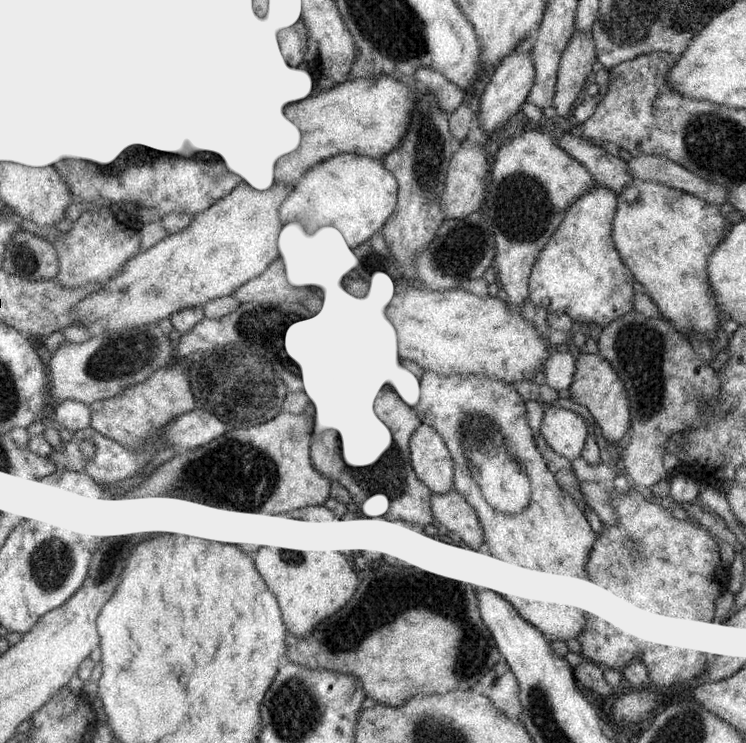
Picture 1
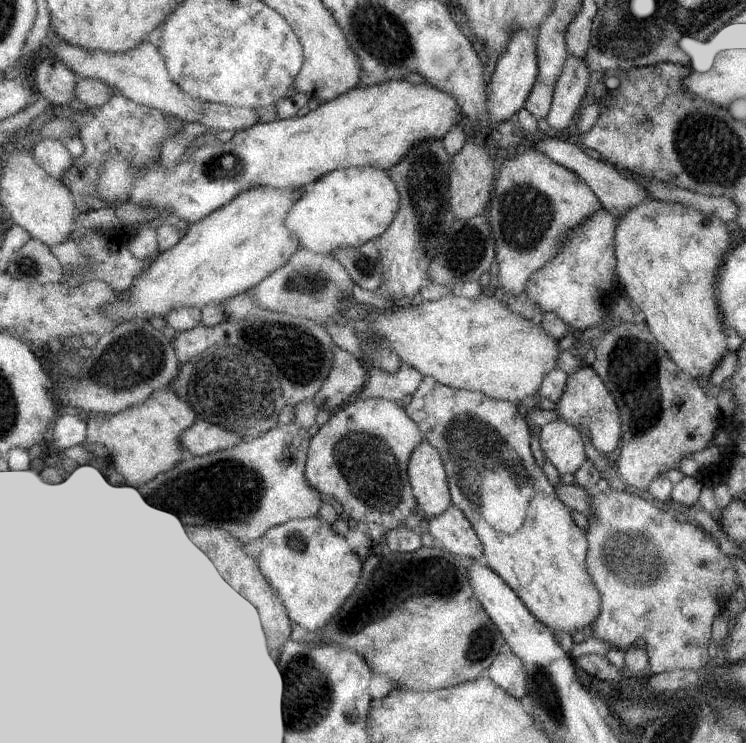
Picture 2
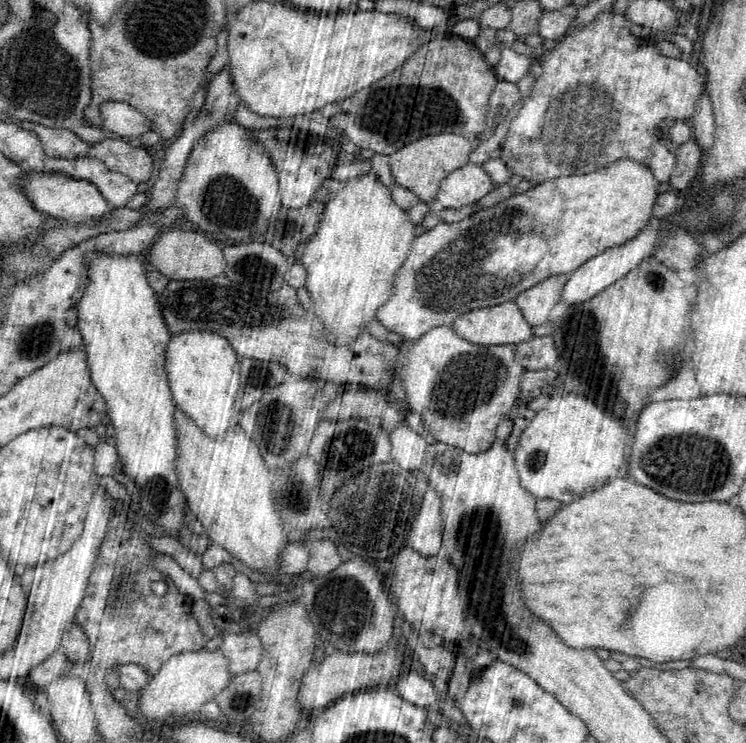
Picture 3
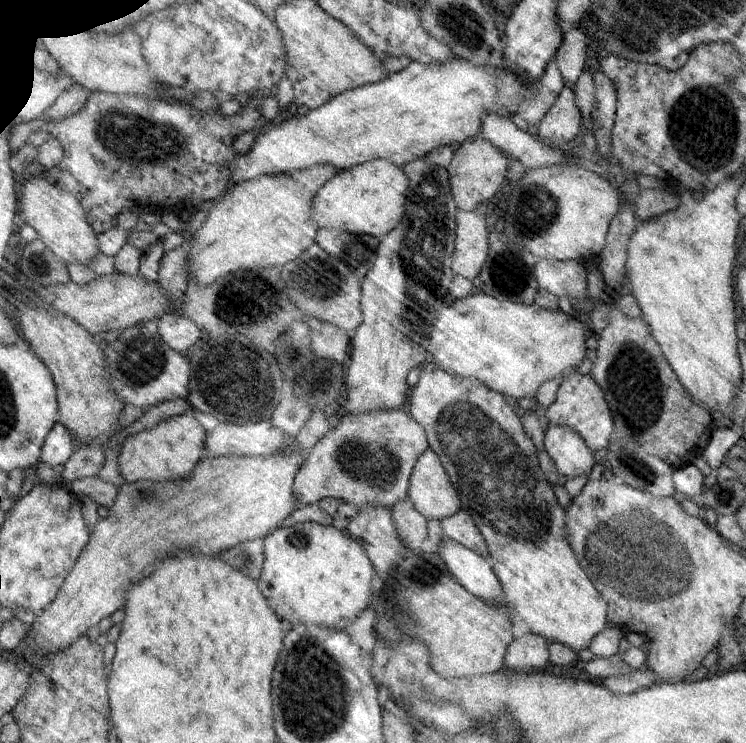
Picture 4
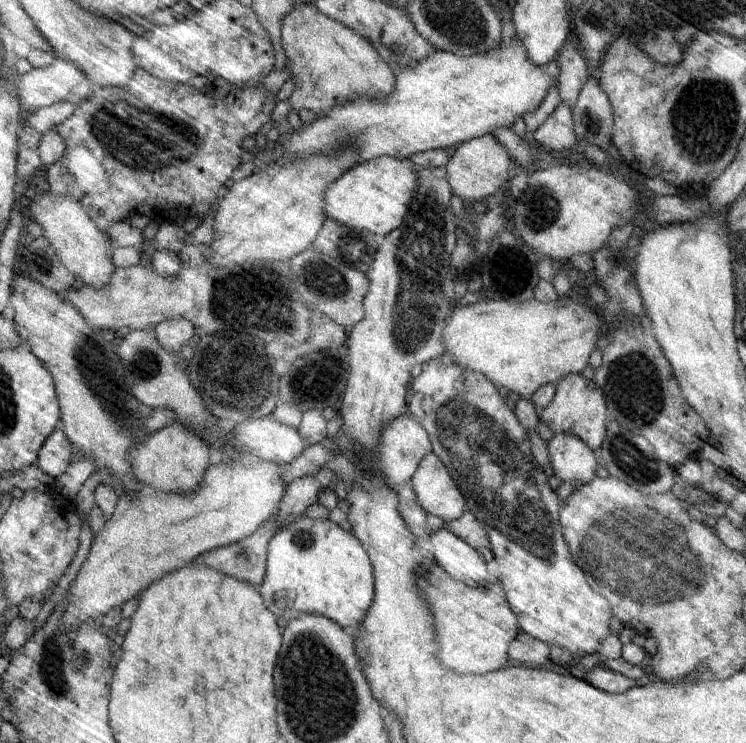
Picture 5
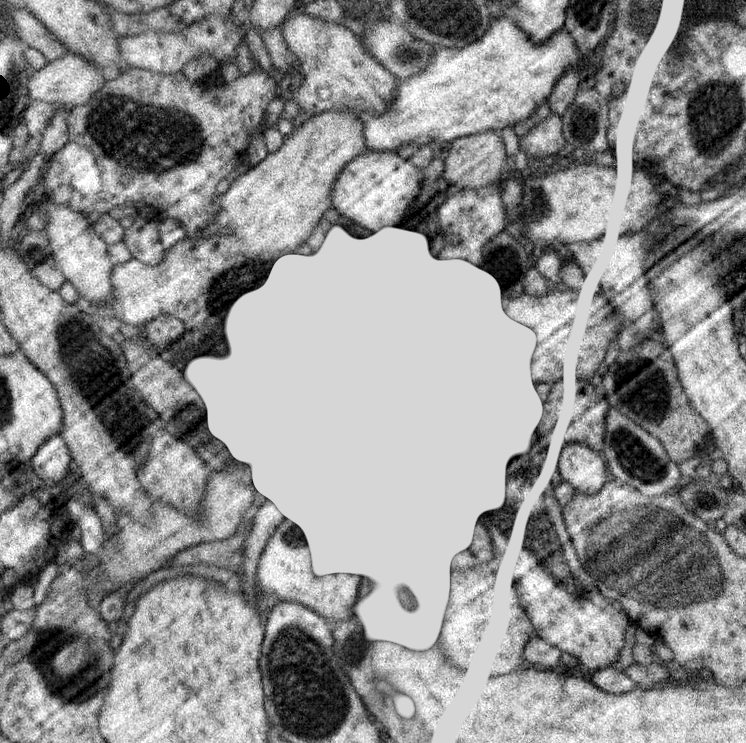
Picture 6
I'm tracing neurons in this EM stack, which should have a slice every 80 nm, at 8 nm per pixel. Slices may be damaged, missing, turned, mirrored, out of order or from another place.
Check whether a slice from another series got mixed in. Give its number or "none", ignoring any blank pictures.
none

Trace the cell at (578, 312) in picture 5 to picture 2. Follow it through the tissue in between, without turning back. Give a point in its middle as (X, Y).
(477, 344)

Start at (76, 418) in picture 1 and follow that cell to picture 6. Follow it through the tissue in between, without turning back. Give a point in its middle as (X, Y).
(51, 463)

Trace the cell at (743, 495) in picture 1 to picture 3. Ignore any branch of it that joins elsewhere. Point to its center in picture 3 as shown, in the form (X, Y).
(552, 26)

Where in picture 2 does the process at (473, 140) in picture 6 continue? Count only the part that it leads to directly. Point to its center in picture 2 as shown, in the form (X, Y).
(472, 173)

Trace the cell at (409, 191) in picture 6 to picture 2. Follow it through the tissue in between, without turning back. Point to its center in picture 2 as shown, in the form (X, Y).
(349, 207)

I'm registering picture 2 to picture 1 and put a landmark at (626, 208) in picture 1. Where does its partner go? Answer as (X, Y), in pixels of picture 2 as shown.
(623, 224)

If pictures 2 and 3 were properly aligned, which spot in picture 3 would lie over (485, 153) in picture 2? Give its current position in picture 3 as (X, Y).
(164, 243)

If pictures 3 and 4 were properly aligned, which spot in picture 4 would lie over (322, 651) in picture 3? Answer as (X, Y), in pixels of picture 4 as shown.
(90, 343)

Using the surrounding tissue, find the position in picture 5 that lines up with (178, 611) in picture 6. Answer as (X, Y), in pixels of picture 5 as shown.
(190, 614)

